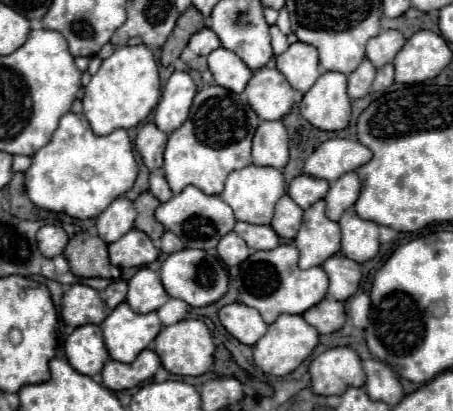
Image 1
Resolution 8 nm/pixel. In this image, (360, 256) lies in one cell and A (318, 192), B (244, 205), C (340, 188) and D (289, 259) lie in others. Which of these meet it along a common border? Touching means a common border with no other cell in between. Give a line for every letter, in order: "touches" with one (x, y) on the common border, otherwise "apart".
A: apart
B: apart
C: touches (343, 212)
D: apart

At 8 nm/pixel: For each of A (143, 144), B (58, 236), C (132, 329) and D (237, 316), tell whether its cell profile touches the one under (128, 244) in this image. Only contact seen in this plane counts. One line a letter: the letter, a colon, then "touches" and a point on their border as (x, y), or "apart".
A: apart
B: apart
C: apart
D: apart

